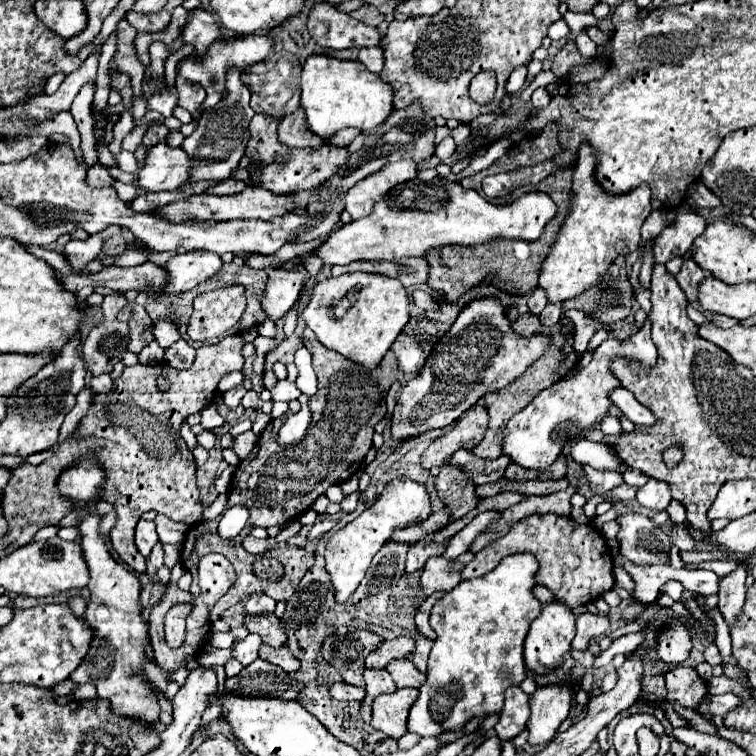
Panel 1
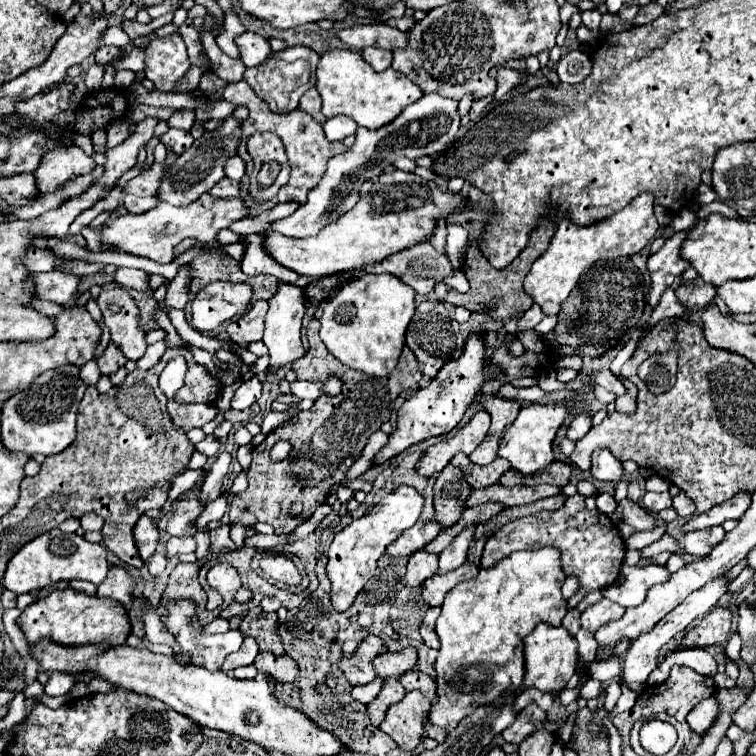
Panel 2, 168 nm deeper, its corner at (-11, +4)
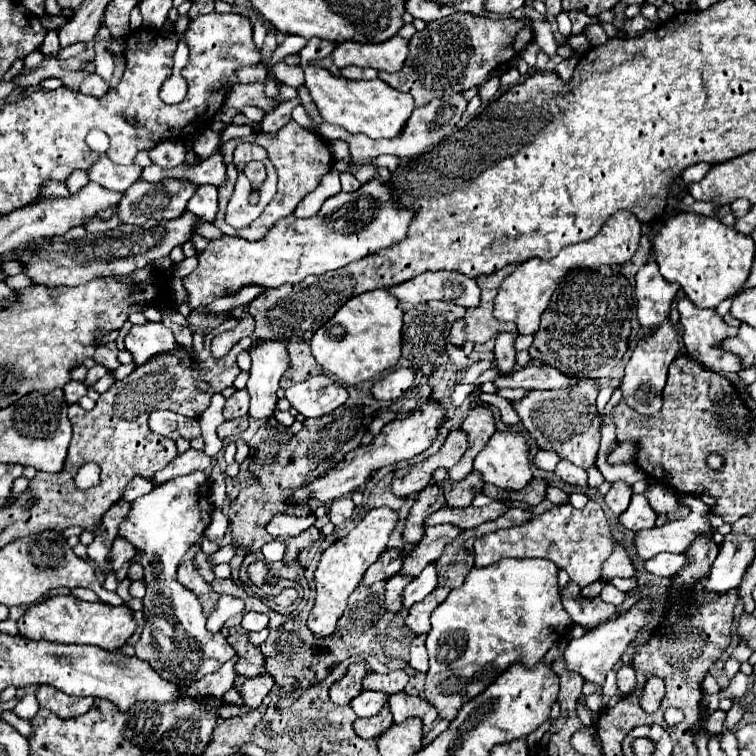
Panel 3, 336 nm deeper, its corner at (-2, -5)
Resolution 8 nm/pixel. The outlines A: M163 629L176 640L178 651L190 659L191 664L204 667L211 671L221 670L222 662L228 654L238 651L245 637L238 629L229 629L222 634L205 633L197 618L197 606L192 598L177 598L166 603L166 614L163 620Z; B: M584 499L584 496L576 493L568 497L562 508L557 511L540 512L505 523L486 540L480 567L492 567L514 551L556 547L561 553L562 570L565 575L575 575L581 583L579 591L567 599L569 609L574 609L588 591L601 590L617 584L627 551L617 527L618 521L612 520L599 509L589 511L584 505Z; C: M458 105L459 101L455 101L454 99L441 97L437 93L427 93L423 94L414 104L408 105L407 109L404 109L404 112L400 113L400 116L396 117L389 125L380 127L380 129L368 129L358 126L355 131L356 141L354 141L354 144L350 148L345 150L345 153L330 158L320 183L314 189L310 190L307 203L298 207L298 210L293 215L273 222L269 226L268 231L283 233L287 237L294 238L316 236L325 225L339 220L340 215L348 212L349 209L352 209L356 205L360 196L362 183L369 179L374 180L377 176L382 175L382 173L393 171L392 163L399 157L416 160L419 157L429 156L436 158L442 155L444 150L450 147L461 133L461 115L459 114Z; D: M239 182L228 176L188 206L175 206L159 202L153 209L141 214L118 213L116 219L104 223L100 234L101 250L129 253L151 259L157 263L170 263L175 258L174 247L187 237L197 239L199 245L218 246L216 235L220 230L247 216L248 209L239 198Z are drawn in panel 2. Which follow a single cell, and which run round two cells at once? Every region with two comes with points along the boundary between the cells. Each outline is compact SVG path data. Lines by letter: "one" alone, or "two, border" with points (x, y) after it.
A: one
B: one
C: one
D: two, border (208, 193), (218, 198), (238, 197)

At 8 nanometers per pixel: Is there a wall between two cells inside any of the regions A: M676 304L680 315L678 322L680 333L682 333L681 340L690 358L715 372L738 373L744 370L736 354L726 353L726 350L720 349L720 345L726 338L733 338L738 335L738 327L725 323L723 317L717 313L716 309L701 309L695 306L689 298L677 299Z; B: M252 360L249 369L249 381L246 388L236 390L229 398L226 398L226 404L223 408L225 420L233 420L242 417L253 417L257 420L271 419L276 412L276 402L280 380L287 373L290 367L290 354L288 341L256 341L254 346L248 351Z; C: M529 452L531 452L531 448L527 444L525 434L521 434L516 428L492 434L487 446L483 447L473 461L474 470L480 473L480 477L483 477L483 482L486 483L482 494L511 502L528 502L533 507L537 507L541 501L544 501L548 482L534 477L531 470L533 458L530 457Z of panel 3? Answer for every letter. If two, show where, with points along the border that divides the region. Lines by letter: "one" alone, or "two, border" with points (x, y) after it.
A: one
B: two, border (246, 388), (249, 395), (248, 416)
C: two, border (534, 477), (517, 490), (499, 488), (494, 484), (486, 485)

